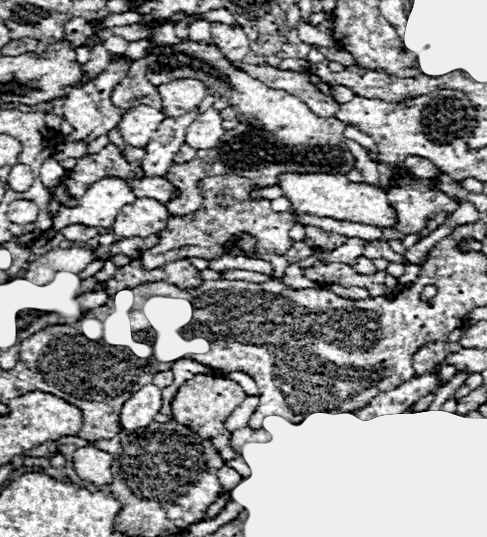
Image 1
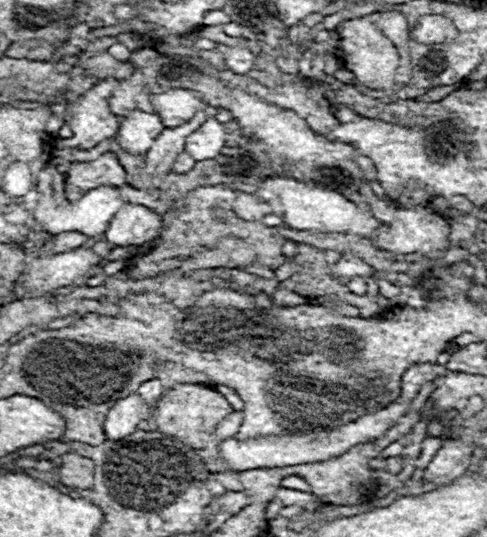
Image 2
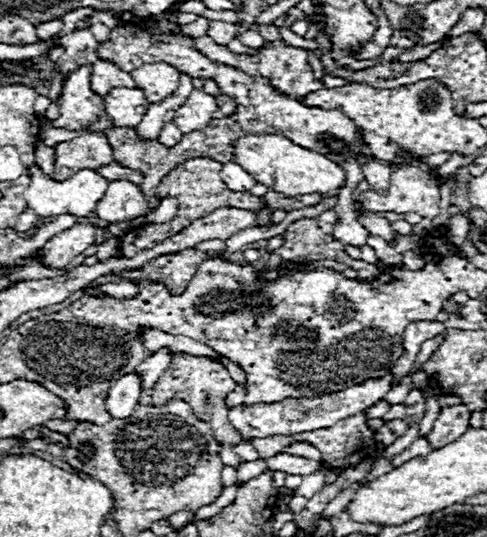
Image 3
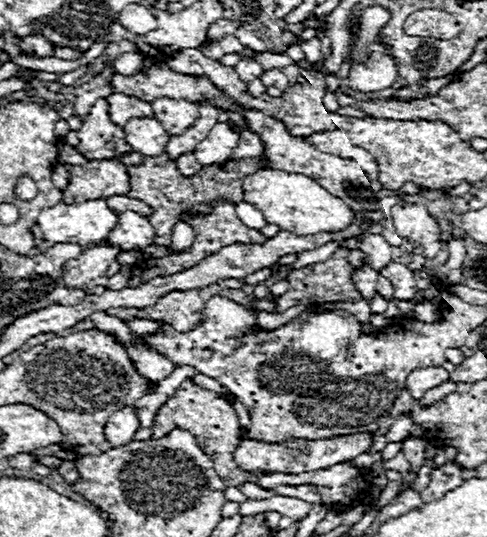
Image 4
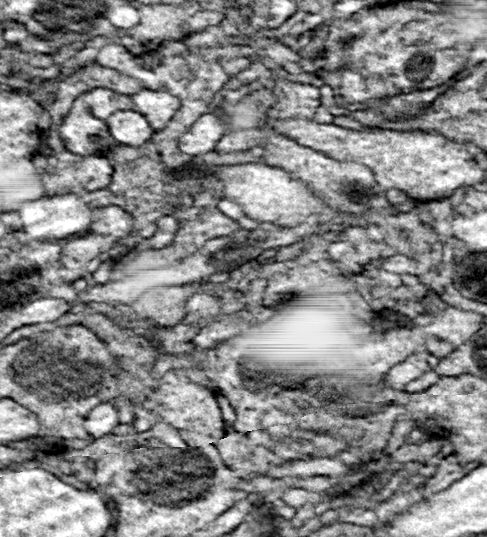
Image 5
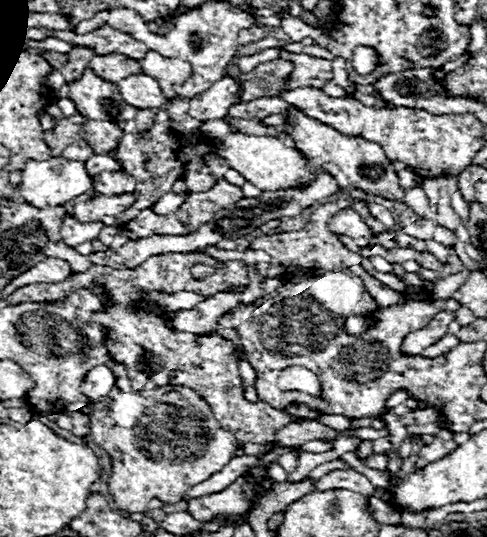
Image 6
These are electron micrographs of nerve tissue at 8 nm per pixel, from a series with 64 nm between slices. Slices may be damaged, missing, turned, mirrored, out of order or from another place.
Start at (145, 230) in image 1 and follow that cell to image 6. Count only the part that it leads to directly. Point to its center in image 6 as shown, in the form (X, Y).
(119, 183)

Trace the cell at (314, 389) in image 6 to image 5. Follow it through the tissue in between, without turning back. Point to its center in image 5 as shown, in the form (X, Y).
(274, 418)

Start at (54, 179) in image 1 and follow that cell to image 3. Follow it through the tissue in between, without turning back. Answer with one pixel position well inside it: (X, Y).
(78, 196)

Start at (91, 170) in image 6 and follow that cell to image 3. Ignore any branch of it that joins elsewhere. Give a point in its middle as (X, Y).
(113, 173)

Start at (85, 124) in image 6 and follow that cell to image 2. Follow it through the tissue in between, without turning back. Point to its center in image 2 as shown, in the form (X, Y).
(105, 172)

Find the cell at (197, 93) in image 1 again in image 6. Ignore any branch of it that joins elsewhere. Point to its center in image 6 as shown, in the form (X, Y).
(172, 74)

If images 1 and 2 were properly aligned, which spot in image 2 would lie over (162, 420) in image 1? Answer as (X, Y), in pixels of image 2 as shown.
(147, 429)

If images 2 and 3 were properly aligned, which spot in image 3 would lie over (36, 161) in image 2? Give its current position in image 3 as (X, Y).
(24, 145)

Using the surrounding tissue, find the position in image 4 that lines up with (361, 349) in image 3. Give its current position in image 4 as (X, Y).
(366, 394)

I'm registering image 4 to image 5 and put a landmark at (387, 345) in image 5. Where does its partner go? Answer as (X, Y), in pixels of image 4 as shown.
(404, 351)

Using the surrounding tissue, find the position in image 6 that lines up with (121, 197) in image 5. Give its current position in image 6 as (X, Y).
(129, 161)

